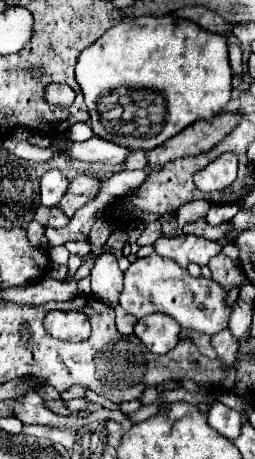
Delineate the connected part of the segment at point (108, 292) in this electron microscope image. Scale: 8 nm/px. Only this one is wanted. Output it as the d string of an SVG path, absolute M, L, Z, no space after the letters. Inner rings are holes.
M101 253L91 269L93 295L101 297L109 307L119 305L119 293L123 291L123 273L117 267L117 257L113 253Z

